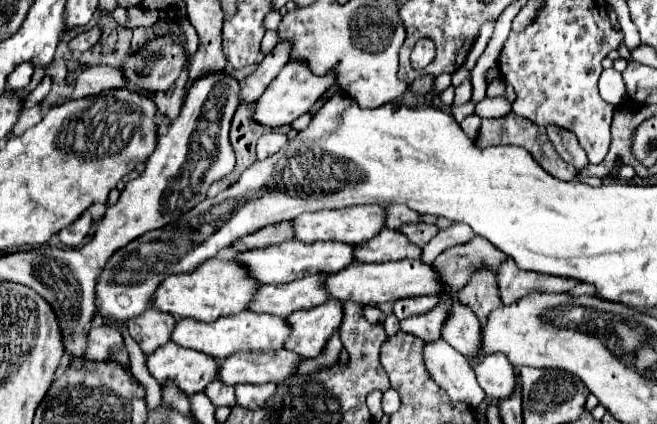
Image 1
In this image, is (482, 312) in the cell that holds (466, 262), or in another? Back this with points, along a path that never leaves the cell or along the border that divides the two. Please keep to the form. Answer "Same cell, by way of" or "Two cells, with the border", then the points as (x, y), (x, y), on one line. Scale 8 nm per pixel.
Two cells, with the border (453, 299), (478, 268), (488, 267), (495, 271)

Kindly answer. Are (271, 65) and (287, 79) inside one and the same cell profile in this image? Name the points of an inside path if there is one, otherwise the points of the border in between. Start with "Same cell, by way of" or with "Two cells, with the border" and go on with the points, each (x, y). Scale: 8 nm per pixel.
Two cells, with the border (255, 103), (266, 91), (270, 82), (276, 78), (280, 70), (289, 61)

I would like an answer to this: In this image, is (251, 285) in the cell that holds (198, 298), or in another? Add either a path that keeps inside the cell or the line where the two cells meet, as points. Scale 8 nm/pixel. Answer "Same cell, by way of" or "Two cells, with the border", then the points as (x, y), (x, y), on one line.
Same cell, by way of (218, 300)

